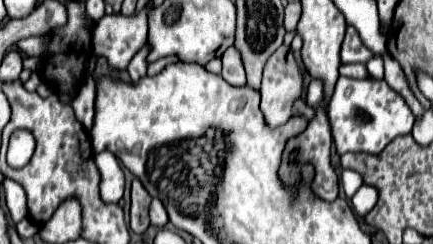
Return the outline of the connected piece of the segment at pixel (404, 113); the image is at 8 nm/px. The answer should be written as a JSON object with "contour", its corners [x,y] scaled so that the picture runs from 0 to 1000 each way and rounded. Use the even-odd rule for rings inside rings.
{"contour":[[[783,324],[760,422],[760,488],[778,635],[806,619],[880,627],[903,570],[949,545],[954,520],[954,463],[926,389],[917,389],[889,332],[866,324]]]}

